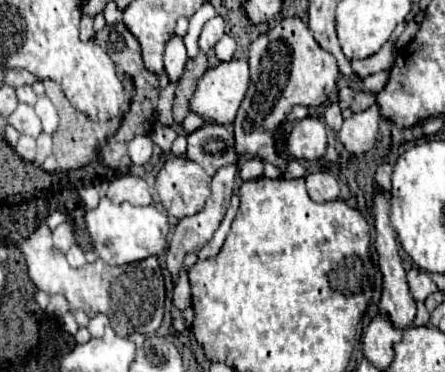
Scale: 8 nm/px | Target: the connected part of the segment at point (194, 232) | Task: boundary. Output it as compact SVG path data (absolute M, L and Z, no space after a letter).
M228 164L228 166L222 166L220 170L216 170L216 174L212 176L212 194L210 198L206 200L206 206L202 212L194 214L194 216L188 216L188 218L182 218L178 224L176 224L176 230L174 230L174 236L170 240L170 246L168 246L168 252L166 252L166 268L168 272L172 274L172 280L176 280L180 268L182 268L182 260L186 254L190 252L198 252L210 238L212 234L216 232L216 228L220 226L222 218L224 218L224 212L226 208L230 206L230 196L234 192L234 178L238 174L238 166L236 164Z

